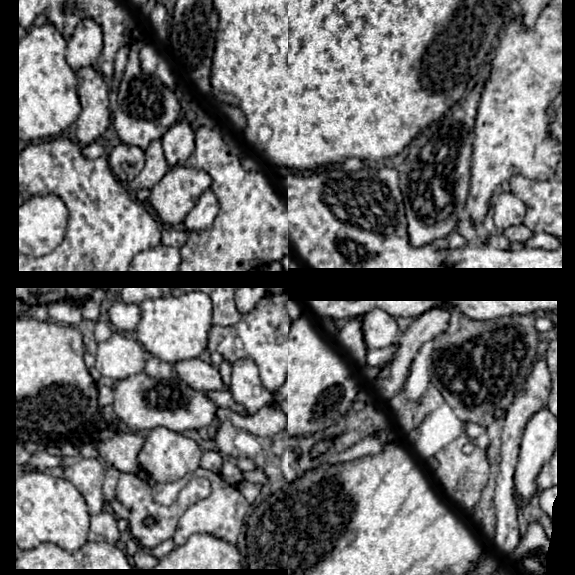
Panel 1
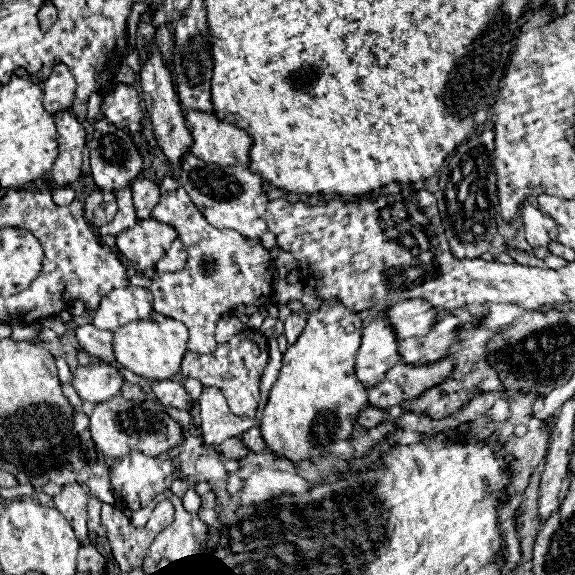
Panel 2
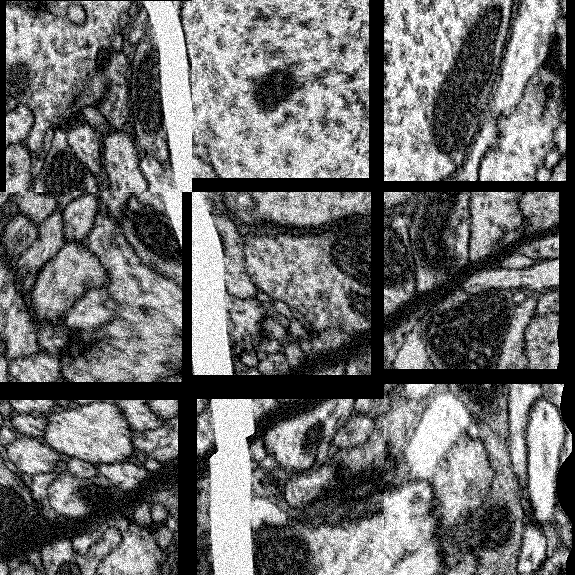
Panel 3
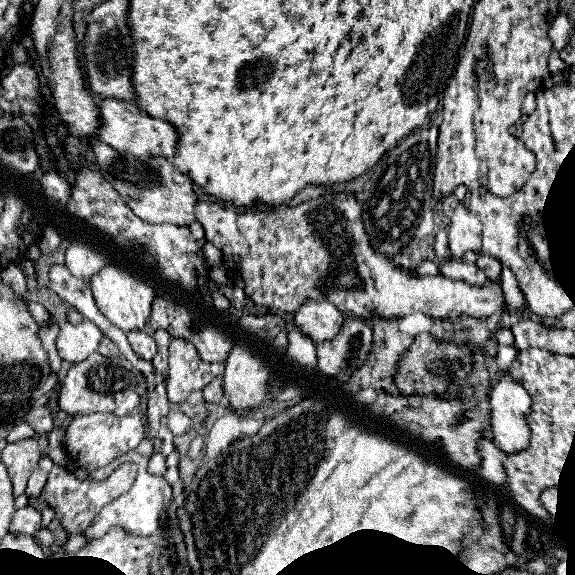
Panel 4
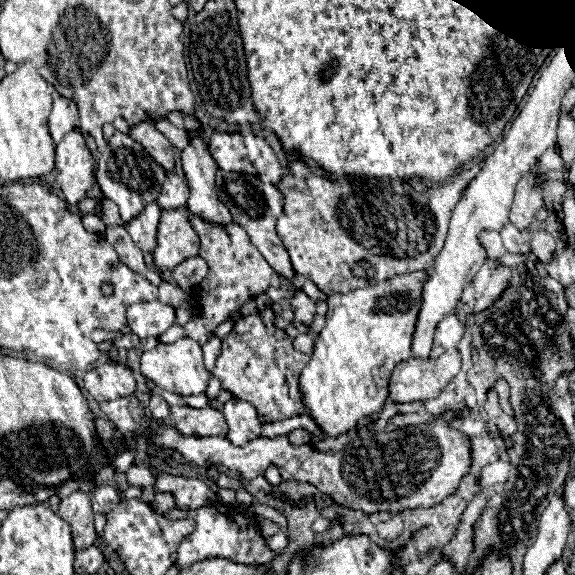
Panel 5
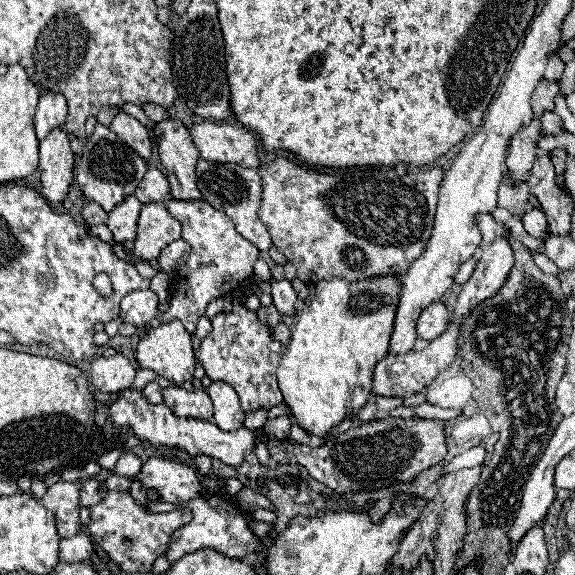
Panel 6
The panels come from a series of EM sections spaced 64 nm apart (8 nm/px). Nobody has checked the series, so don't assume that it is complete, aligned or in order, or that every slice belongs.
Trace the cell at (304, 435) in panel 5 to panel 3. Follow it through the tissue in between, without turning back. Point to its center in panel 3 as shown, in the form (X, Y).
(256, 451)

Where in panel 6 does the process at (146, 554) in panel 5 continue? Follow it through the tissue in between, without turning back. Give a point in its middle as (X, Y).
(133, 537)

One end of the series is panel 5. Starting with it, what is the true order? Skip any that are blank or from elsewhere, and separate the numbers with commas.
5, 6, 3, 1, 2, 4

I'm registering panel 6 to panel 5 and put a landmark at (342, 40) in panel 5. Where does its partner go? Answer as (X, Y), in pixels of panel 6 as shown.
(326, 34)

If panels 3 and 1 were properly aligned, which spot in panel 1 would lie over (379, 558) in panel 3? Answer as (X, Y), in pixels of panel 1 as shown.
(411, 495)

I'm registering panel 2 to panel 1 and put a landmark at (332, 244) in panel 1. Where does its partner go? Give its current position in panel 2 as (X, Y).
(370, 266)

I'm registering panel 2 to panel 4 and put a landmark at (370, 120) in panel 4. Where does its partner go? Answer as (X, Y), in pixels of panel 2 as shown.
(421, 133)

